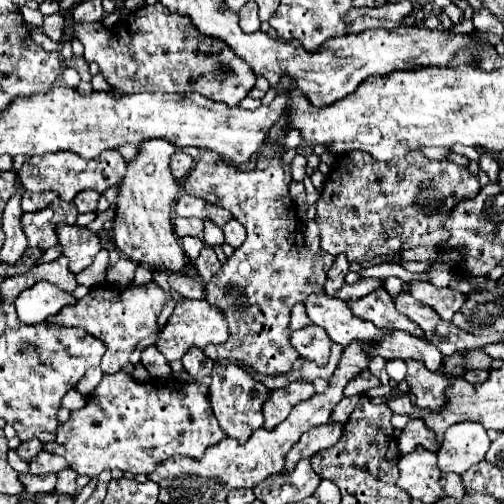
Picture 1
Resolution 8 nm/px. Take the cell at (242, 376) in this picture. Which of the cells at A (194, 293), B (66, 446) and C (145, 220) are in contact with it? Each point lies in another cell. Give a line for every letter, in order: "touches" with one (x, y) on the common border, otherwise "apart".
A: apart
B: touches (213, 413)
C: apart

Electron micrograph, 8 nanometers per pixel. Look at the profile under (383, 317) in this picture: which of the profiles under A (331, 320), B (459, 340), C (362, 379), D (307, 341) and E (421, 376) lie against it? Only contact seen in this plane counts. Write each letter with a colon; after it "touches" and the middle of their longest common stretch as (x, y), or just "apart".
A: touches (364, 319)
B: touches (397, 310)
C: apart
D: apart
E: apart

